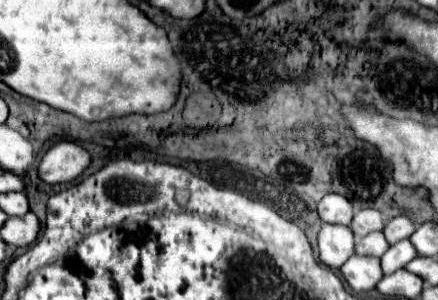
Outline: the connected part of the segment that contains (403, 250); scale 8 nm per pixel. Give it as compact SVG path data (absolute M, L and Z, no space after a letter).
M408 239L398 241L394 245L390 245L390 249L384 253L384 257L380 257L380 265L384 273L394 273L396 269L402 269L408 261L412 261L418 255L418 251L412 247L412 243Z

